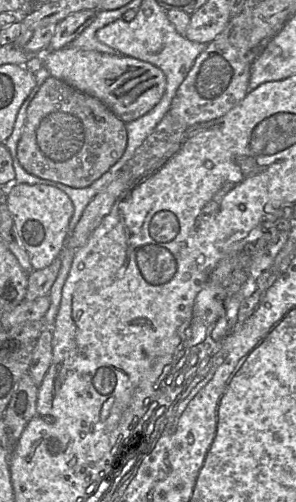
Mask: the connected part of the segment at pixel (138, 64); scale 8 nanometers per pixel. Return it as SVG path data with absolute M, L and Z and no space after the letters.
M66 47L46 51L42 60L43 67L51 77L100 100L124 123L132 122L152 110L166 89L166 77L162 70L148 62L122 54L111 55Z

